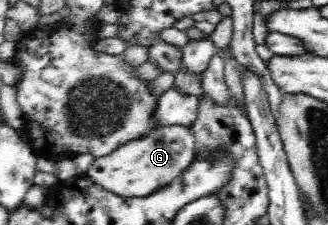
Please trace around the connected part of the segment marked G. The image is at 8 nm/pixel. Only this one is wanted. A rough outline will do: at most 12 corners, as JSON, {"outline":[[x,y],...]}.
{"outline":[[164,126],[94,160],[85,175],[144,198],[197,159],[189,128]]}

